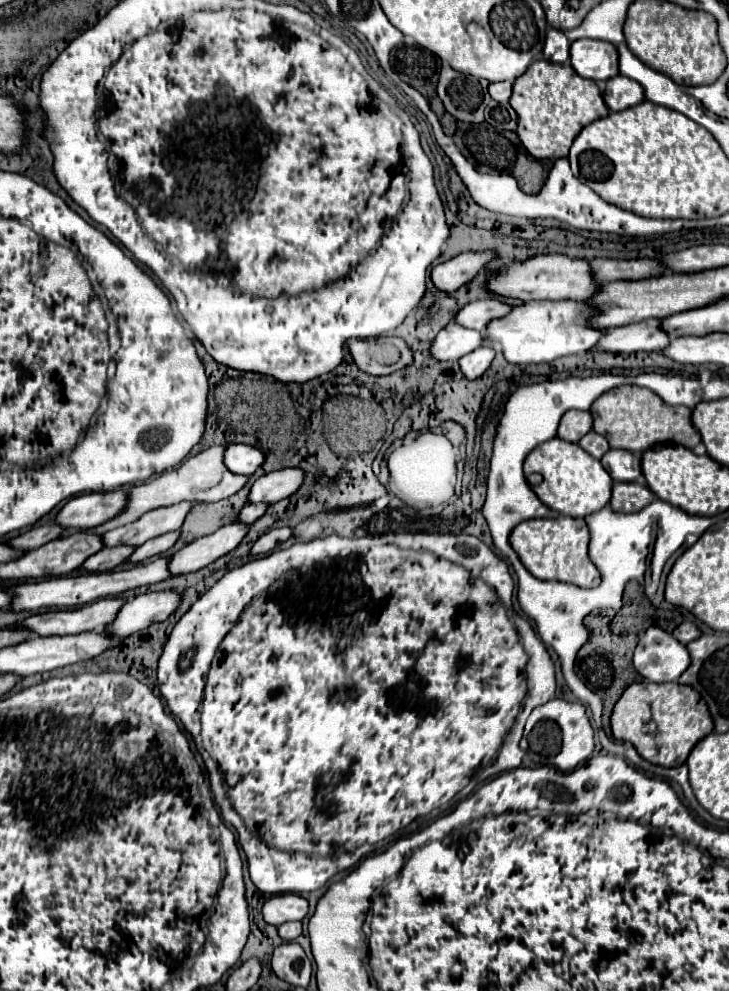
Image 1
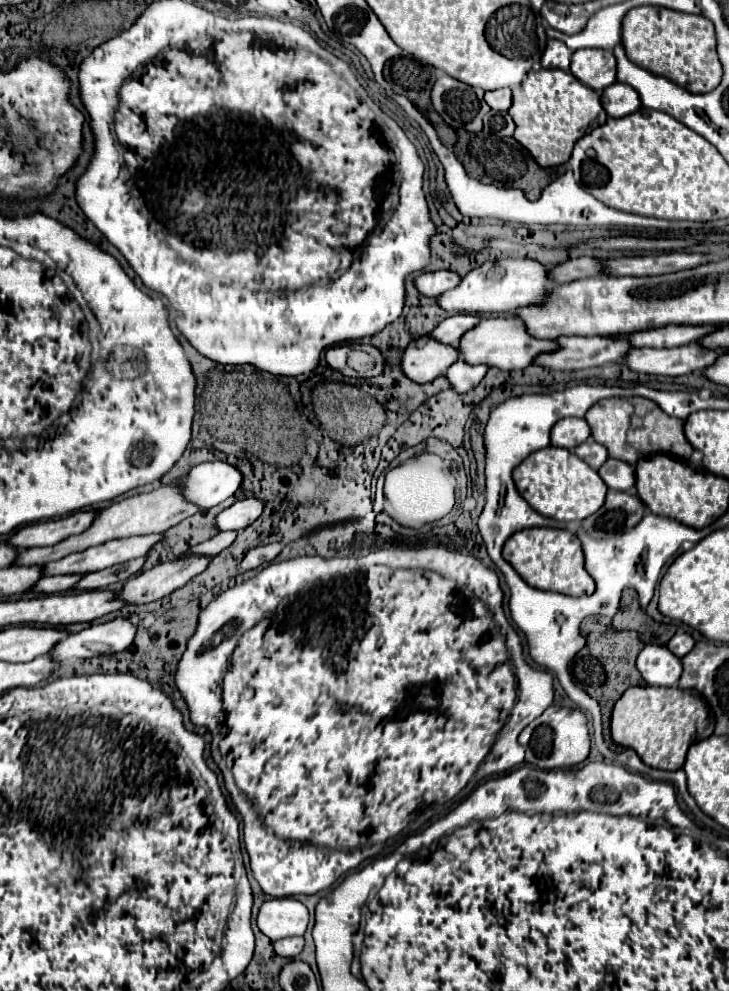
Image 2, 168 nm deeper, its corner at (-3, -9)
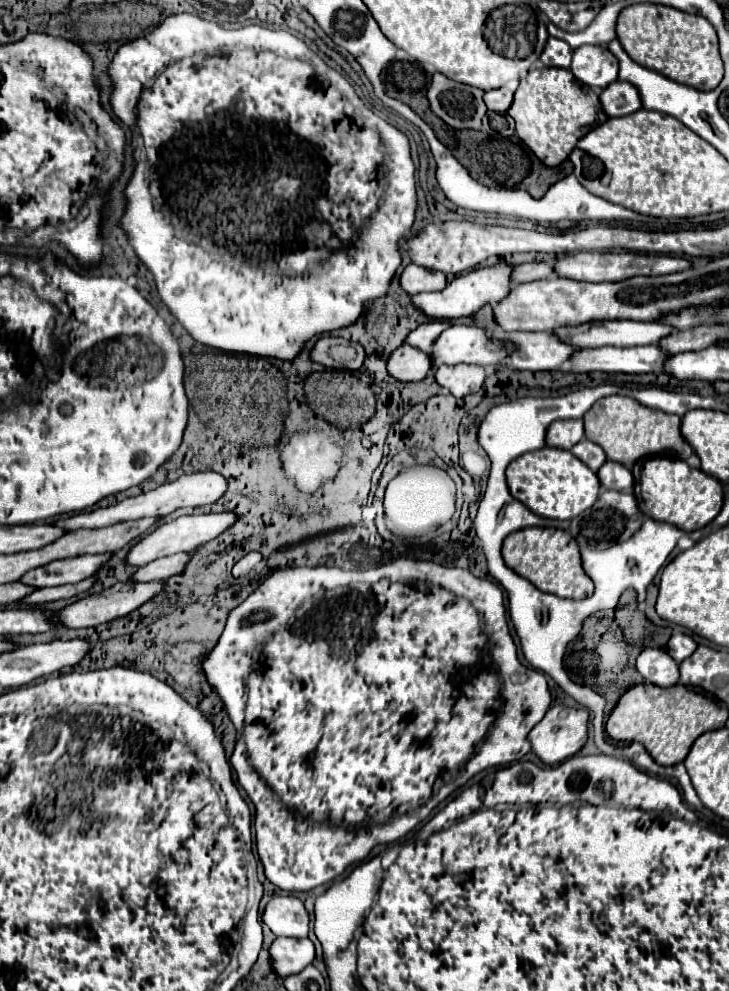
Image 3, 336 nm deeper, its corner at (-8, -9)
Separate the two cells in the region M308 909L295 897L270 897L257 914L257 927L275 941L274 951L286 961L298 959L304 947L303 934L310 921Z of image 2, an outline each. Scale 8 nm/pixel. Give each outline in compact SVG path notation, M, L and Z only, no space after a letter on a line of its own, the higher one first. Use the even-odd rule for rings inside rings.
M270 897L257 914L257 927L273 941L303 937L310 921L308 909L295 897Z
M303 937L280 938L280 940L275 941L274 943L276 955L286 959L286 961L298 959L304 949L306 948L304 947Z

